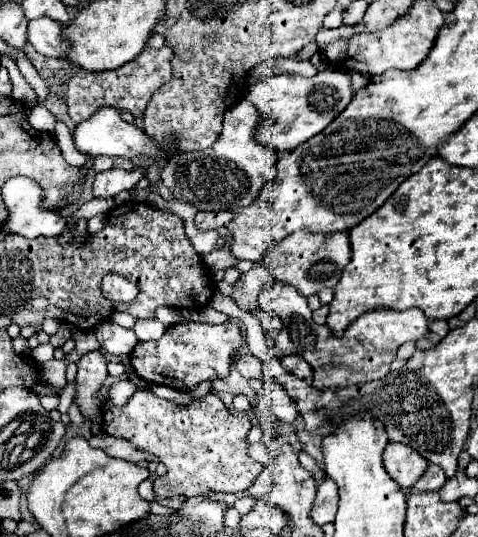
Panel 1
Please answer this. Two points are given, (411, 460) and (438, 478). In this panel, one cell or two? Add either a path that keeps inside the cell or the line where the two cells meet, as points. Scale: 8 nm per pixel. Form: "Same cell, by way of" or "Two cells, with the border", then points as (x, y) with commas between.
Two cells, with the border (409, 491), (412, 488), (412, 485), (418, 480), (418, 477), (421, 477), (422, 473), (427, 469), (428, 463)

